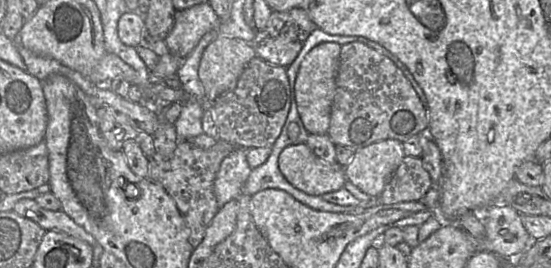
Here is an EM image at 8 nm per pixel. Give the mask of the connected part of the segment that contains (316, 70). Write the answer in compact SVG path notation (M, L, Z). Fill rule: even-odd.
M323 42L313 47L299 67L295 82L297 111L309 134L328 134L330 114L336 91L341 45L337 42Z

